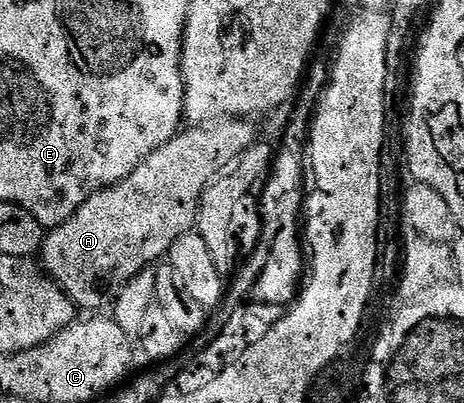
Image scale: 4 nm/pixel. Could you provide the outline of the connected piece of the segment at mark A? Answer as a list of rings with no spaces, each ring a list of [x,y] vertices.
[[[223,117],[207,125],[189,126],[187,130],[177,132],[173,139],[155,150],[126,178],[93,193],[64,224],[58,224],[44,235],[41,249],[43,271],[80,309],[103,308],[106,304],[108,307],[132,278],[162,261],[174,242],[194,229],[199,203],[208,185],[256,143],[257,136],[251,123],[245,118]]]

